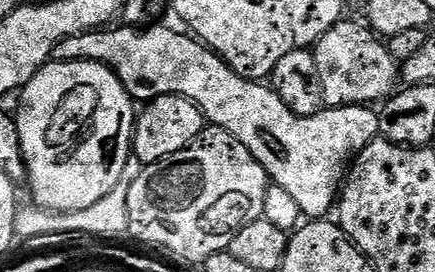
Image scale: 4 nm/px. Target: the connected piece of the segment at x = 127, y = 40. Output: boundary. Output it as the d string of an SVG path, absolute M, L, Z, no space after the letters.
M111 26L106 30L83 32L79 36L70 36L69 39L62 40L53 50L51 60L95 60L99 64L103 64L105 67L111 69L111 71L118 76L119 81L123 83L125 90L130 94L132 101L135 102L140 102L139 100L143 100L142 102L150 102L156 100L159 96L183 96L186 100L192 100L192 102L203 111L204 117L206 117L214 127L229 130L237 138L237 142L241 142L245 146L245 150L249 150L249 154L253 154L253 158L257 158L257 162L261 162L261 166L266 170L270 183L281 186L281 190L286 190L286 192L296 200L300 213L302 213L304 217L323 218L330 213L327 212L330 208L332 211L332 209L336 207L341 191L341 185L355 157L359 155L361 150L365 150L365 146L370 140L374 140L380 135L380 113L376 111L374 107L361 104L350 104L349 106L341 106L340 108L324 107L320 112L313 114L312 116L298 116L296 112L289 110L289 106L285 106L285 102L275 93L274 88L257 80L246 80L245 78L241 78L218 56L217 53L212 52L206 44L200 42L194 35L188 34L186 31L183 31L184 33L174 32L171 28L157 28L159 26L115 27L116 26Z

